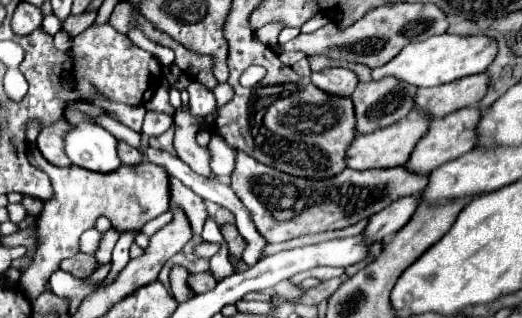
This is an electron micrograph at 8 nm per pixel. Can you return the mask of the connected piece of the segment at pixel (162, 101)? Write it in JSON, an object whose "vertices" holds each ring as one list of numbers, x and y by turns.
{"vertices":[[162,86,162,92,154,92,152,100,146,104,148,110,158,110,158,112,166,112,166,114,174,114,174,108,168,102,168,88]]}

